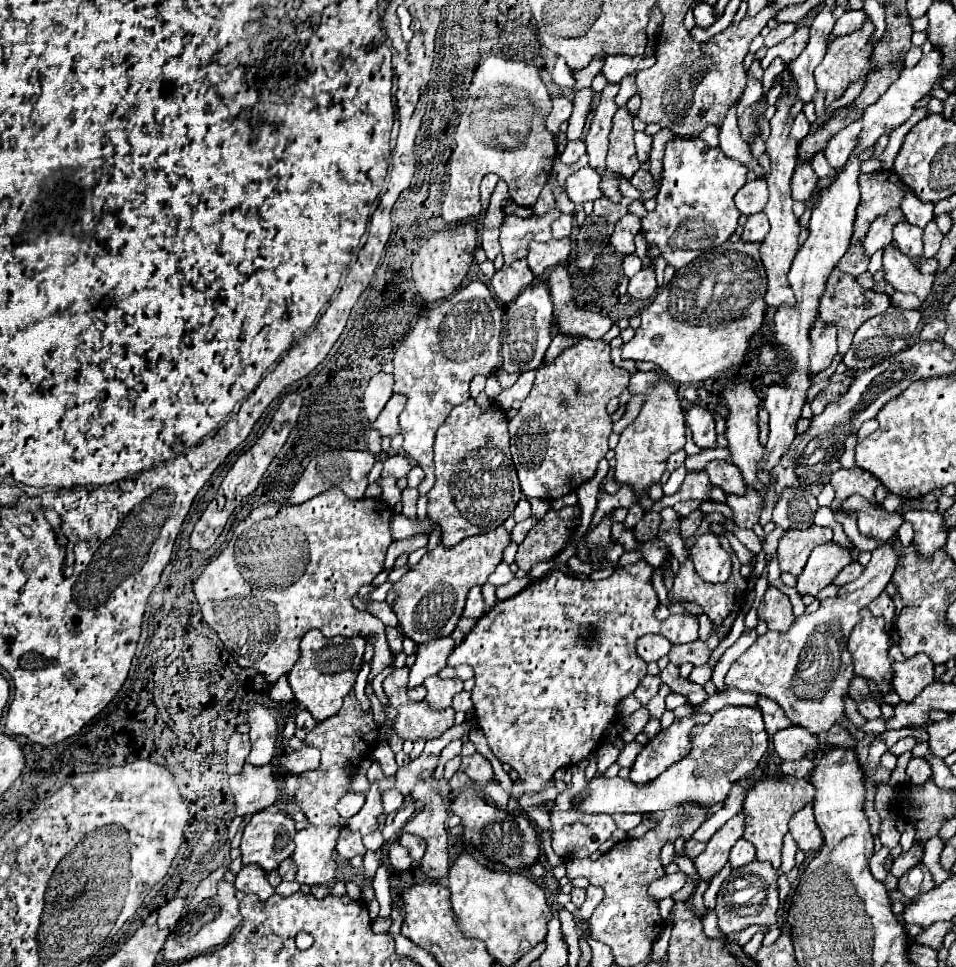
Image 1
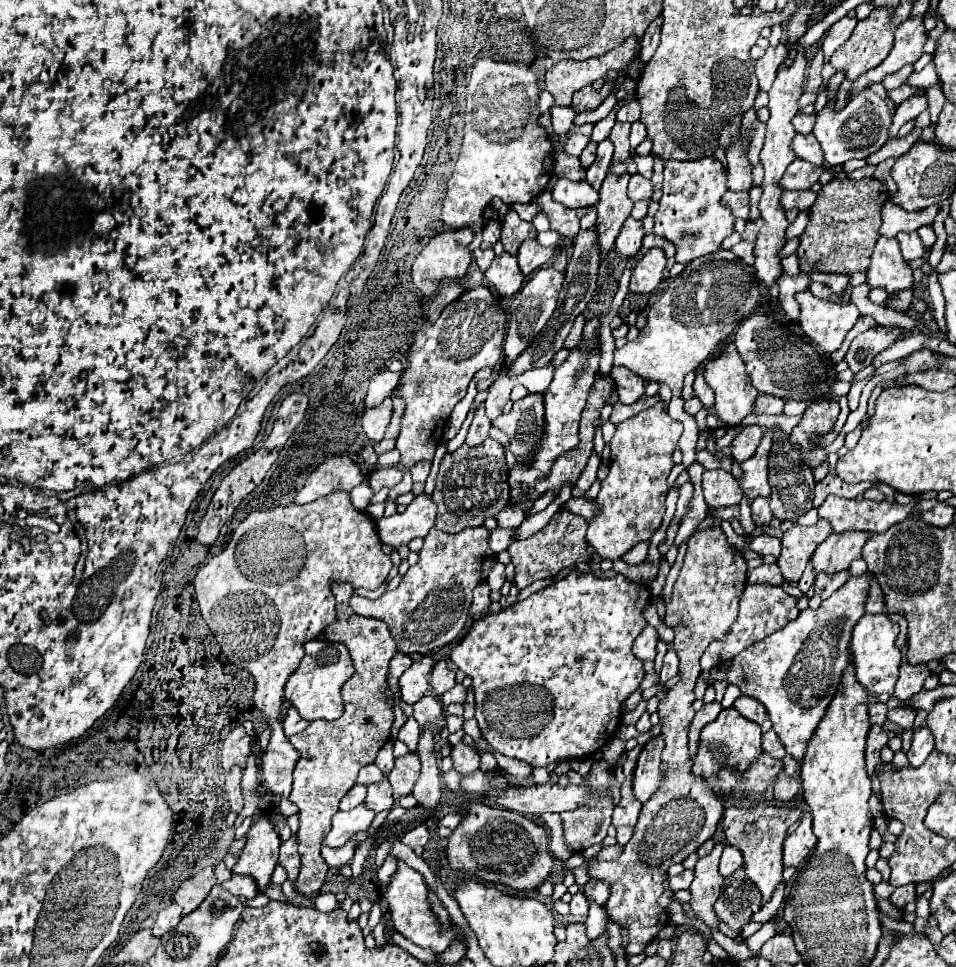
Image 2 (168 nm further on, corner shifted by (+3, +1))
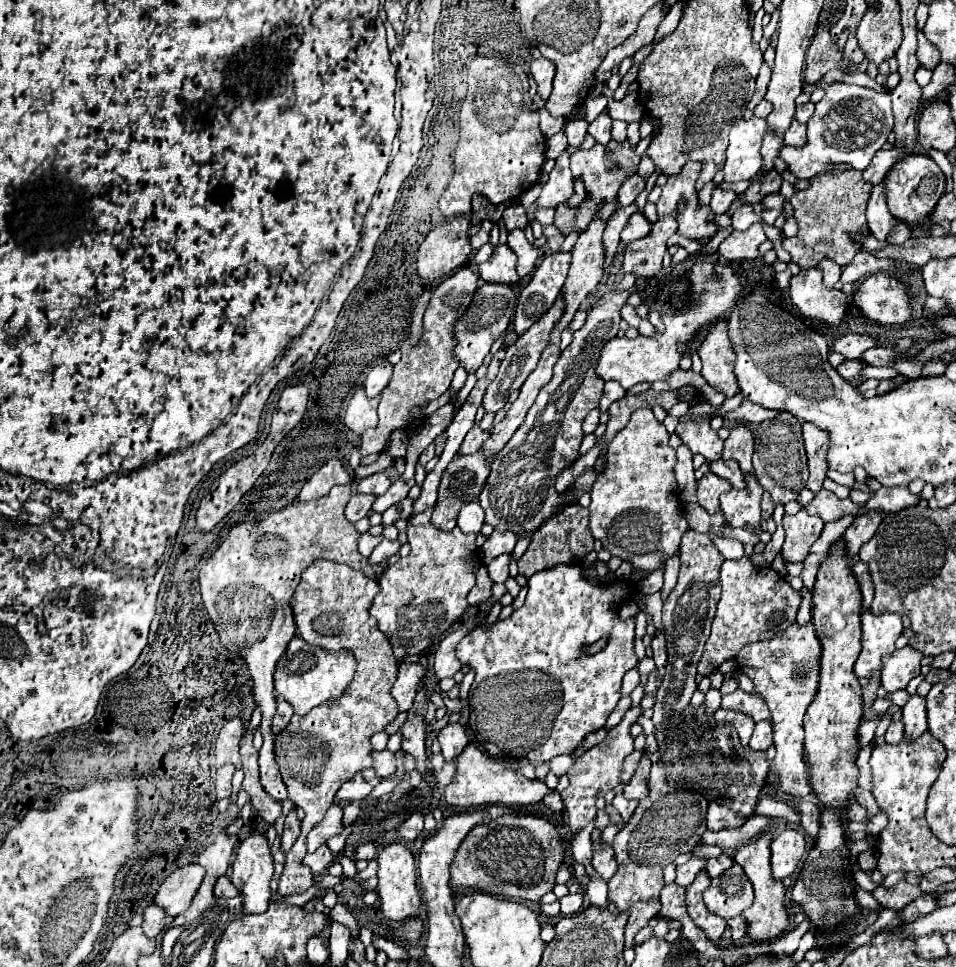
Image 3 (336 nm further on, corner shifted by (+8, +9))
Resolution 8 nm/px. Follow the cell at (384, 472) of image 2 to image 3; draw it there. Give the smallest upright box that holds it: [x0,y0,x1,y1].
[357,472,391,496]

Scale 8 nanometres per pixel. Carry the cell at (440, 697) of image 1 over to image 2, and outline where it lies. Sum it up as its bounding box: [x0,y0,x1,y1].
[430,660,456,696]

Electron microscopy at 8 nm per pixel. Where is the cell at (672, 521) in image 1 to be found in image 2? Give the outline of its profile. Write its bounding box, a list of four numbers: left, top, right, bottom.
[622,541,650,565]

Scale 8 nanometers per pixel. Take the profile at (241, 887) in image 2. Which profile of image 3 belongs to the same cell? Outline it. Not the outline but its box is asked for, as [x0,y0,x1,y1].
[213,876,239,898]

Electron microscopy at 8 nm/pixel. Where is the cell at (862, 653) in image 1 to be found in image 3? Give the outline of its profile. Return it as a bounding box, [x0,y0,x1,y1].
[855,610,903,678]

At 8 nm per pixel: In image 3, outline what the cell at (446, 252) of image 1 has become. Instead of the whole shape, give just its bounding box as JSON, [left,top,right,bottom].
[417,216,471,282]

